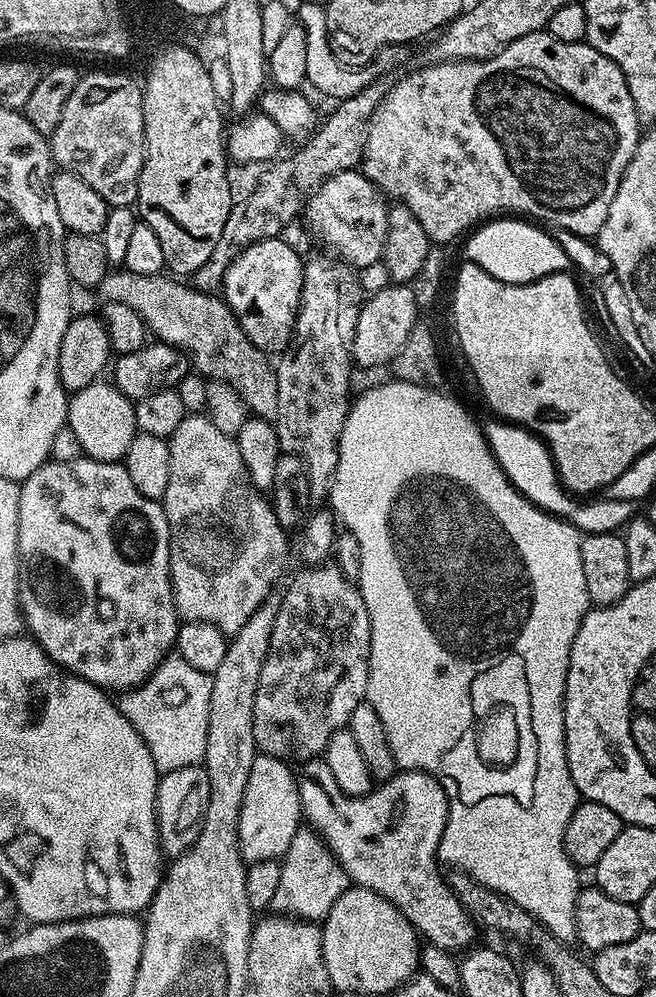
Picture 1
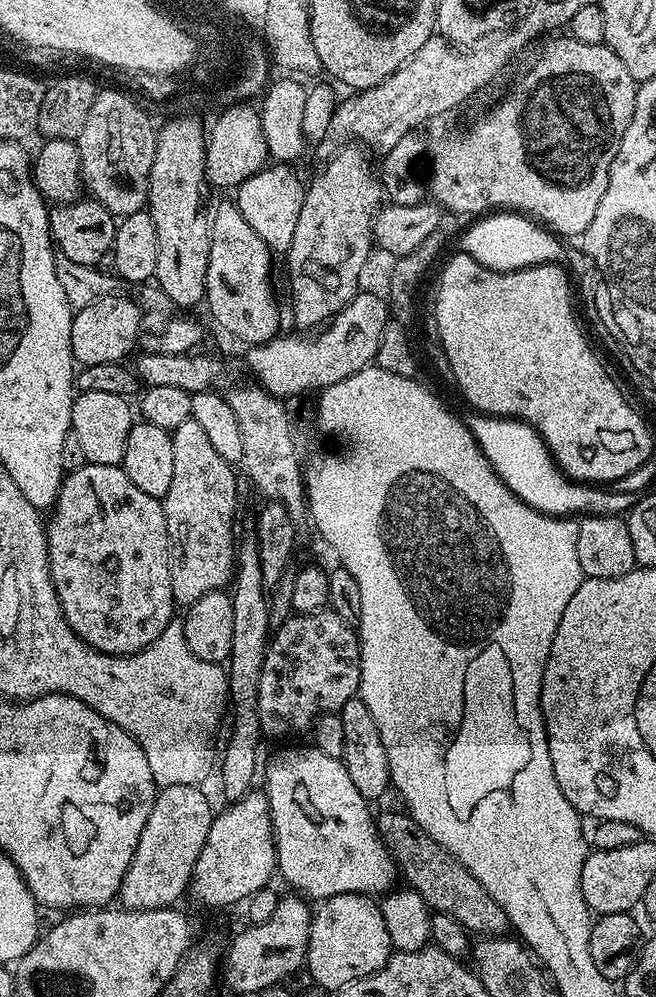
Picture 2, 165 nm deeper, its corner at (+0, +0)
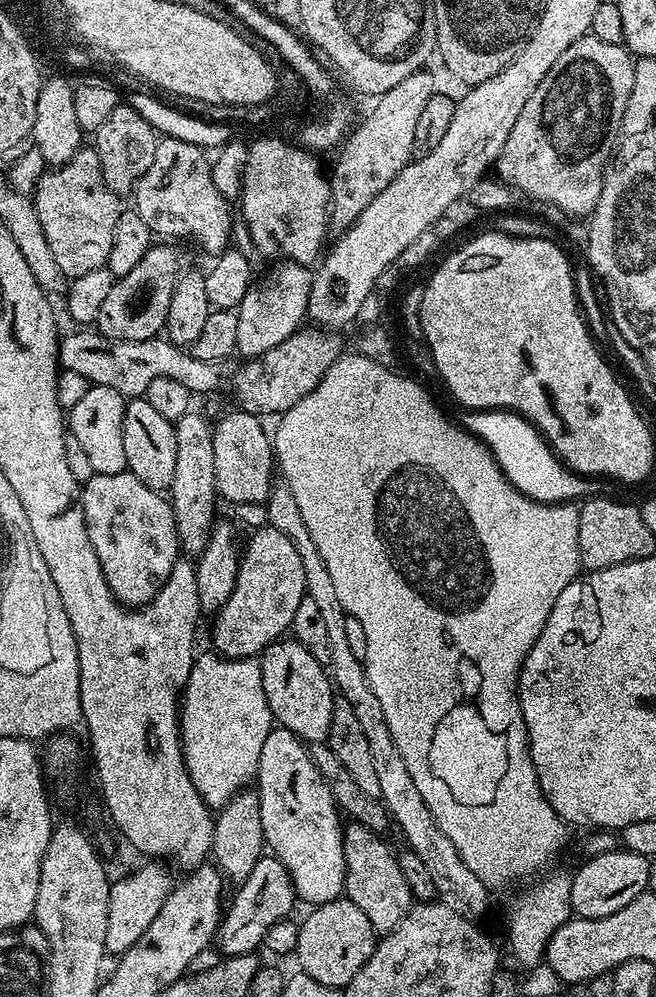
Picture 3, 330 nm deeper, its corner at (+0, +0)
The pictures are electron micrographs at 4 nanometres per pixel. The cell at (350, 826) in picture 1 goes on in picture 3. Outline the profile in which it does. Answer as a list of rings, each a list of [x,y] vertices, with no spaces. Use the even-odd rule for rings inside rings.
[[[276,726],[269,732],[266,742],[262,742],[262,754],[258,758],[254,791],[260,795],[260,813],[262,814],[262,830],[271,855],[286,866],[292,879],[297,897],[308,906],[325,904],[331,900],[341,899],[344,891],[344,879],[348,869],[346,851],[346,828],[342,823],[342,812],[337,807],[330,786],[309,756],[305,741],[300,740],[290,730]]]

